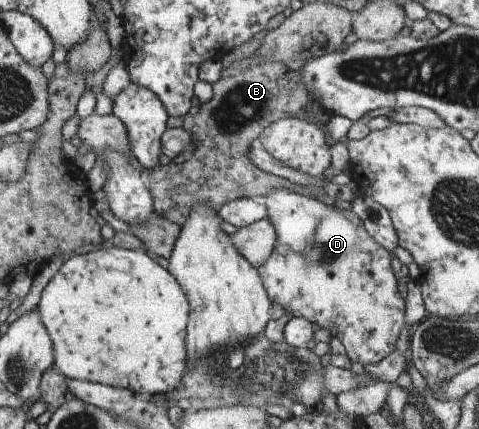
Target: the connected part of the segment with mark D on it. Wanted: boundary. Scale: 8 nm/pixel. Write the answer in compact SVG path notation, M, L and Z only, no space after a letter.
M284 186L280 189L276 188L271 193L265 196L264 204L267 206L268 220L272 221L274 225L277 239L275 242L274 250L268 257L268 260L257 267L260 273L264 288L270 300L282 304L286 312L292 312L293 317L302 317L309 320L316 329L327 328L330 330L331 335L340 338L342 344L345 346L346 354L353 363L362 363L367 368L381 361L385 356L388 356L394 349L397 348L397 340L405 325L405 300L398 291L398 283L401 283L397 274L397 264L394 254L380 246L372 235L366 230L361 218L352 210L341 210L334 205L328 205L322 201L314 200L305 195L298 195L289 191Z

